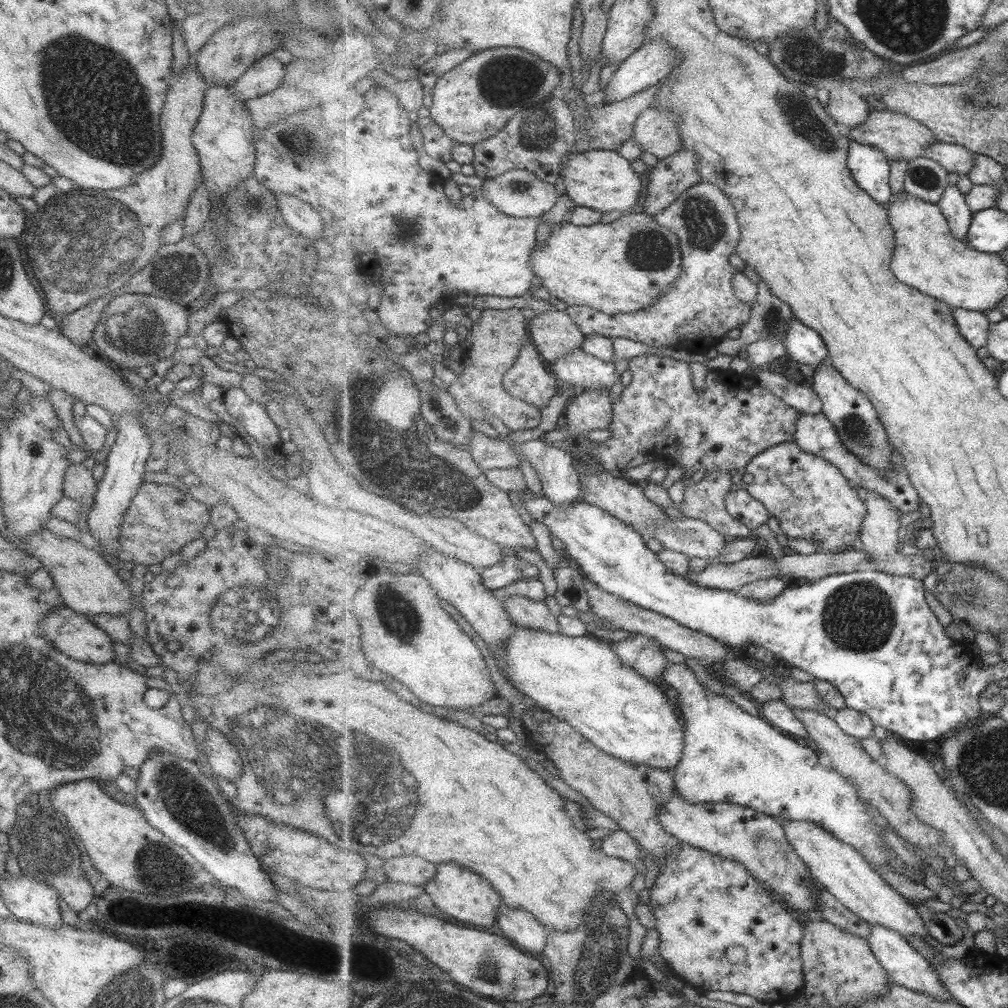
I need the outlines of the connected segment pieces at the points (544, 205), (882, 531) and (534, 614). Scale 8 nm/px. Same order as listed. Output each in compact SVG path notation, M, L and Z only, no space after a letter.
M511 170L501 176L487 179L481 189L487 201L491 201L501 212L515 218L538 218L551 210L560 197L553 184L543 182L528 170Z
M857 486L853 487L855 487L861 497L863 497L867 507L867 514L865 515L865 520L863 520L859 544L863 546L865 552L868 552L870 562L863 562L861 569L873 568L874 570L883 571L889 574L925 580L925 578L935 569L929 558L921 553L913 557L907 557L897 550L897 544L899 544L899 530L901 531L901 526L903 526L903 524L901 524L902 514L900 510L893 505L891 501L888 501L880 494L863 490L863 488L857 488Z
M521 595L506 596L503 601L513 622L532 629L560 632L558 617L551 614L544 601L531 600Z

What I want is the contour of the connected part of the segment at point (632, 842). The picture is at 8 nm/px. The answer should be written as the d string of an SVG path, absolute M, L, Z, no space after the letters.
M625 829L611 831L603 840L601 849L610 858L622 858L633 863L635 870L645 876L647 868L639 859L639 844Z

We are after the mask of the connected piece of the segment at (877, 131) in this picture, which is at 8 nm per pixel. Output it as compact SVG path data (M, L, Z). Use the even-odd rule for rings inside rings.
M893 110L871 111L863 124L850 129L849 137L855 142L884 151L891 161L901 157L910 160L913 157L924 156L926 148L938 142L937 136L929 130L928 126Z

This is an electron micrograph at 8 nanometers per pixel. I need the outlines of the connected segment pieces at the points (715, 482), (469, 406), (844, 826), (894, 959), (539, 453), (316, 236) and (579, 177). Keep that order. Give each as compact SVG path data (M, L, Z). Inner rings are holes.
M717 471L705 476L698 483L687 486L683 502L675 506L683 515L708 522L729 539L753 539L754 532L727 512L725 506L725 496L732 490L734 475L729 471Z
M519 304L507 310L487 309L472 325L467 336L469 353L461 361L463 373L446 388L470 421L488 422L487 415L492 415L499 418L510 431L531 430L541 424L539 409L505 391L504 378L518 362L526 340L531 338L528 332L529 319L521 315L521 308L523 306Z
M671 662L668 666L668 670L666 670L666 673L663 675L663 681L669 685L669 687L674 688L678 693L678 710L681 712L682 717L686 722L684 724L686 734L684 740L685 748L683 758L675 768L675 779L677 791L679 791L689 802L737 803L738 805L752 807L753 810L758 810L772 816L780 816L791 820L816 822L822 827L825 827L828 831L831 831L834 835L837 835L840 839L844 839L844 841L848 842L851 846L854 846L861 854L864 854L865 858L871 863L873 870L877 870L878 866L879 868L889 867L889 861L887 861L883 850L883 846L885 844L881 837L879 837L879 832L885 831L873 822L871 815L865 811L865 805L867 802L864 802L864 800L860 798L856 785L853 784L844 774L841 774L839 770L830 766L819 751L815 752L815 750L812 750L809 746L803 745L802 743L799 744L795 739L791 739L789 736L783 735L781 730L778 730L770 724L770 722L765 722L765 720L762 720L758 716L753 716L753 714L745 712L745 710L743 710L736 702L733 702L729 697L717 694L710 688L703 686L703 684L701 684L697 679L695 672L693 672L686 663Z
M871 923L871 936L869 936L868 942L871 944L873 954L876 954L877 960L885 967L891 981L899 983L901 986L909 987L911 990L921 991L922 993L931 995L935 1000L951 1000L951 1003L957 1003L950 993L950 990L946 989L943 981L939 978L939 975L935 972L934 967L905 940L904 936L901 936L899 932L891 930L891 928L885 928L883 925L877 923Z
M539 439L518 446L538 474L547 498L561 506L577 500L583 484L572 453Z
M275 194L275 198L276 207L285 224L298 234L313 240L313 244L316 246L324 248L319 213L313 210L309 204L303 203L303 200L289 196L289 194Z
M590 149L582 153L571 152L568 161L562 166L561 181L566 187L566 194L577 204L577 206L592 208L603 212L613 212L618 210L623 214L639 211L644 200L639 200L639 194L643 190L643 181L647 182L646 177L637 174L631 168L631 162L620 156L617 151L605 149Z

